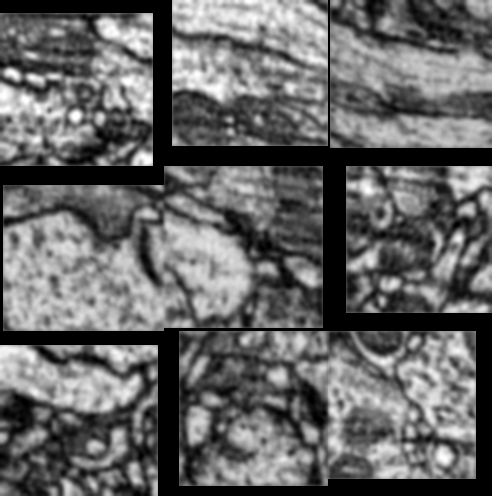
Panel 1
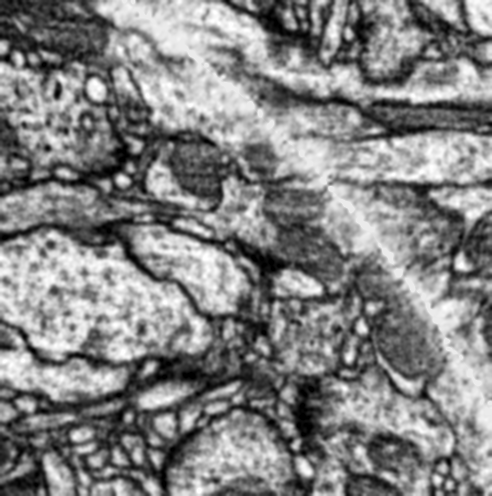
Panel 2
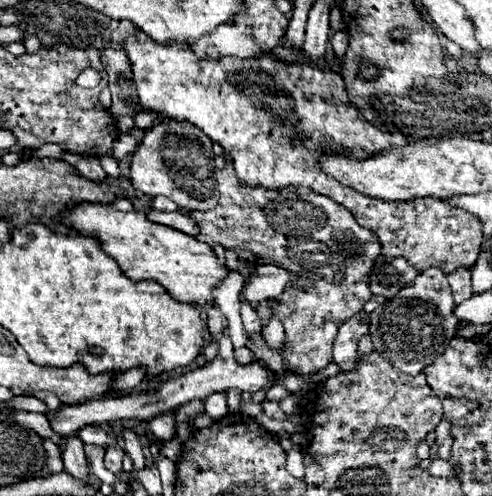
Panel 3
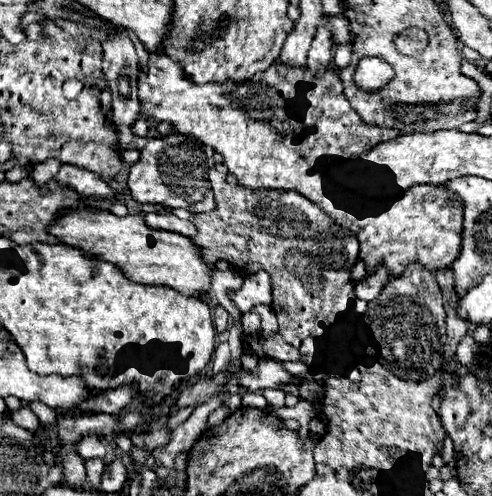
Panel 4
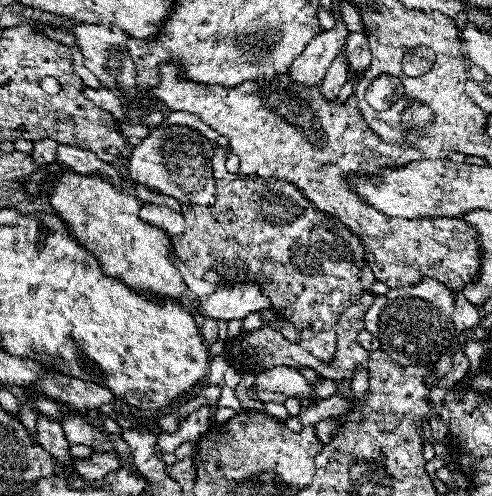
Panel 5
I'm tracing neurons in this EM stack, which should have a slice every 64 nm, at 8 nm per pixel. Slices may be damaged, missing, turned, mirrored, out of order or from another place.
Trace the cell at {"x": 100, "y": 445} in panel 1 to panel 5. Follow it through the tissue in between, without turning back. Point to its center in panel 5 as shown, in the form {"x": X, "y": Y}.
{"x": 79, "y": 432}

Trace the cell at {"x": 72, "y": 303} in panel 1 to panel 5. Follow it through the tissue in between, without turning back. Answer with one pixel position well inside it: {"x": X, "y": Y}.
{"x": 52, "y": 299}

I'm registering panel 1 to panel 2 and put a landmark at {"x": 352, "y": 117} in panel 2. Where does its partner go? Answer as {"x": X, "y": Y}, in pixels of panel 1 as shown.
{"x": 364, "y": 95}

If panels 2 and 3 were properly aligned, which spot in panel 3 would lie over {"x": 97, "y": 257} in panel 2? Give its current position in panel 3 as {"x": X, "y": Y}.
{"x": 78, "y": 248}

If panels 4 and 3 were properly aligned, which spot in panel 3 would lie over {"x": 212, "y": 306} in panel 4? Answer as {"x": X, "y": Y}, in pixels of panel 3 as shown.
{"x": 203, "y": 304}

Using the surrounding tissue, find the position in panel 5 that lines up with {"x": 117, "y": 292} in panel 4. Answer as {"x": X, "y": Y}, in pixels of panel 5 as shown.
{"x": 101, "y": 288}

